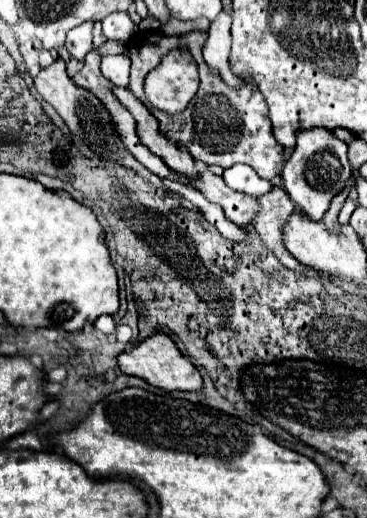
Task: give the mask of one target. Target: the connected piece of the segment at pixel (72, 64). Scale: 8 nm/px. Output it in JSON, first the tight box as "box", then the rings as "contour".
{"box":[58,48,82,76],"contour":[[[58,48],[58,54],[60,54],[60,58],[66,62],[66,68],[68,68],[68,76],[74,76],[74,74],[76,74],[76,72],[82,68],[82,62],[78,62],[74,56],[70,56],[66,48]]]}

